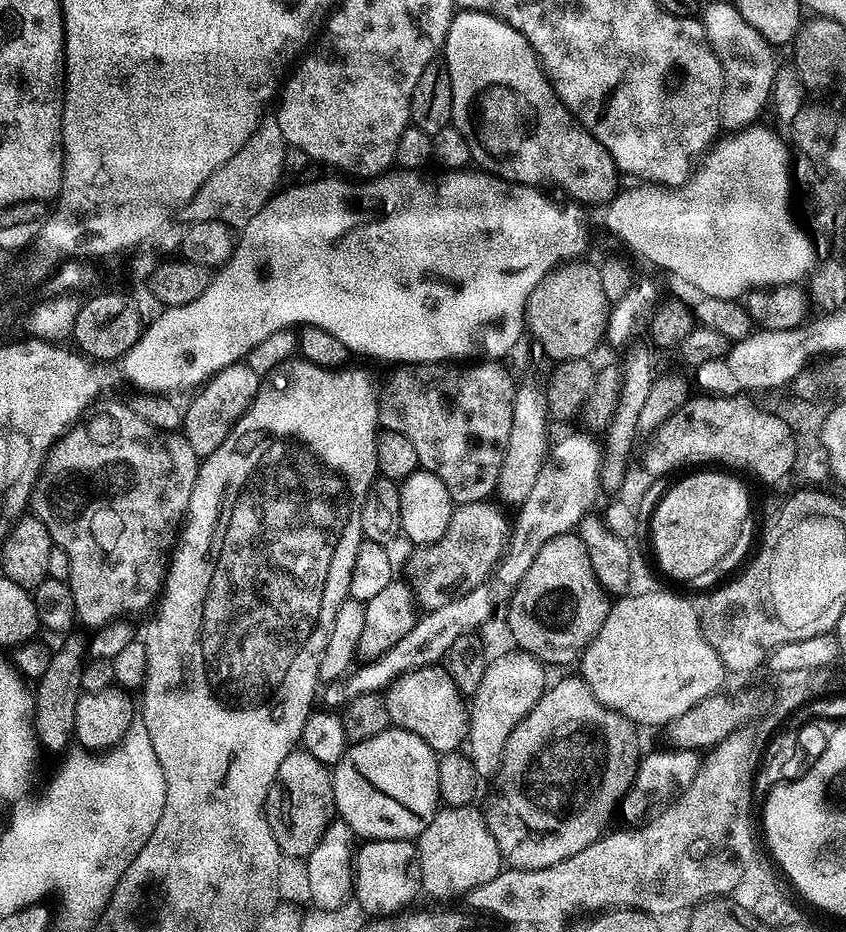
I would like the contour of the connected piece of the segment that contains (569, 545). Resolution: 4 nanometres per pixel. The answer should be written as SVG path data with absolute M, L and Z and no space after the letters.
M565 534L558 538L550 538L546 546L538 550L538 558L530 562L530 570L526 570L526 578L511 593L512 601L508 604L508 632L519 651L538 658L541 664L572 664L579 661L584 647L588 645L592 635L606 622L606 614L610 607L609 593L598 582L594 574L594 566L590 562L590 554L581 542L579 535Z

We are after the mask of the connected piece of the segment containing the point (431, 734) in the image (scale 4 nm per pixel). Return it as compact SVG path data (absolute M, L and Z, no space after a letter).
M431 664L413 672L403 672L383 693L388 719L410 734L418 734L437 752L455 752L468 739L468 704L461 696L447 667Z

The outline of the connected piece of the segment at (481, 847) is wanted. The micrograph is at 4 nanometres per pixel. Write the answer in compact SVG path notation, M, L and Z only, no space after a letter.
M441 807L434 814L430 826L418 837L420 857L420 886L436 900L467 897L469 892L490 882L502 870L498 842L490 834L479 807Z

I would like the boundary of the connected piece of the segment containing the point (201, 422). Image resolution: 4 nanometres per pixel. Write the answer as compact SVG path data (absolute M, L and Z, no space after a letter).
M247 362L231 364L197 391L201 392L189 402L188 408L186 404L183 409L182 435L186 442L190 442L190 450L194 450L196 457L203 458L214 454L214 450L222 446L232 427L239 422L242 414L246 414L246 410L254 402L260 389L261 379L262 376L255 373Z

